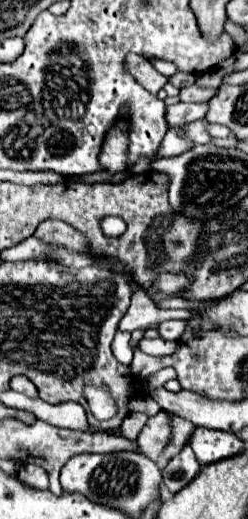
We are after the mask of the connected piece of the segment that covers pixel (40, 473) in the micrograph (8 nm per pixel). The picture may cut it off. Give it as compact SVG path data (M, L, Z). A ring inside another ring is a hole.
M27 464L19 469L19 481L31 489L47 489L49 481L46 481L46 471L35 464Z

